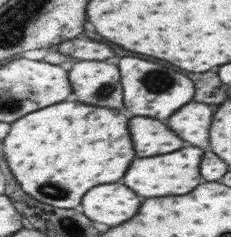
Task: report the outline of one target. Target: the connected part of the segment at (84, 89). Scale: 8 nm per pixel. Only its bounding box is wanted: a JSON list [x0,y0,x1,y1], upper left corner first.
[69,61,125,108]

